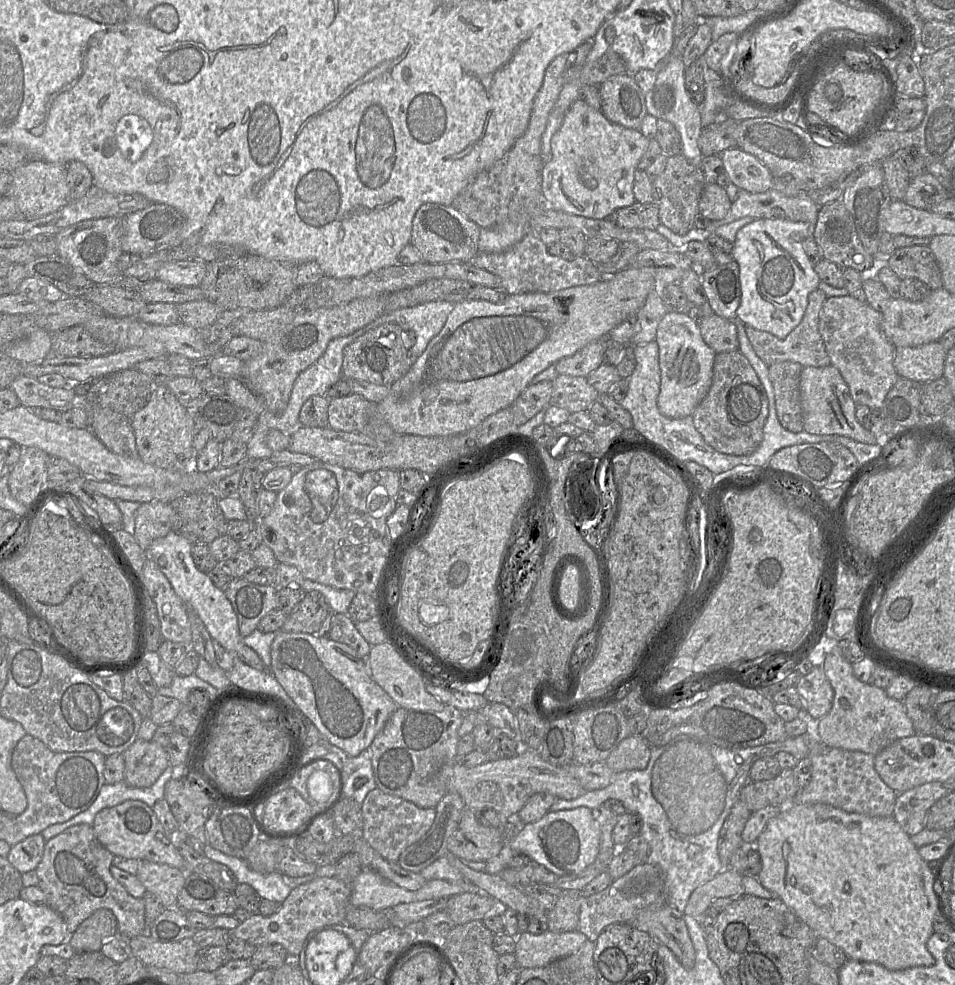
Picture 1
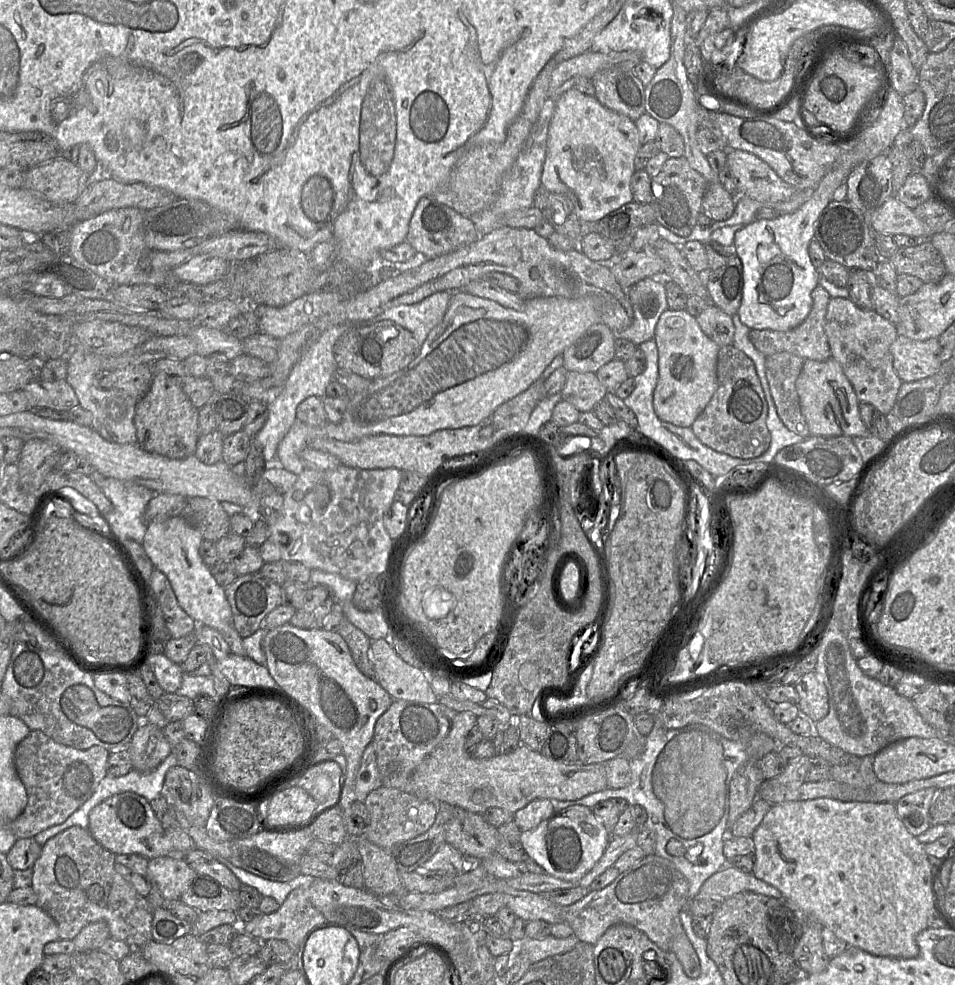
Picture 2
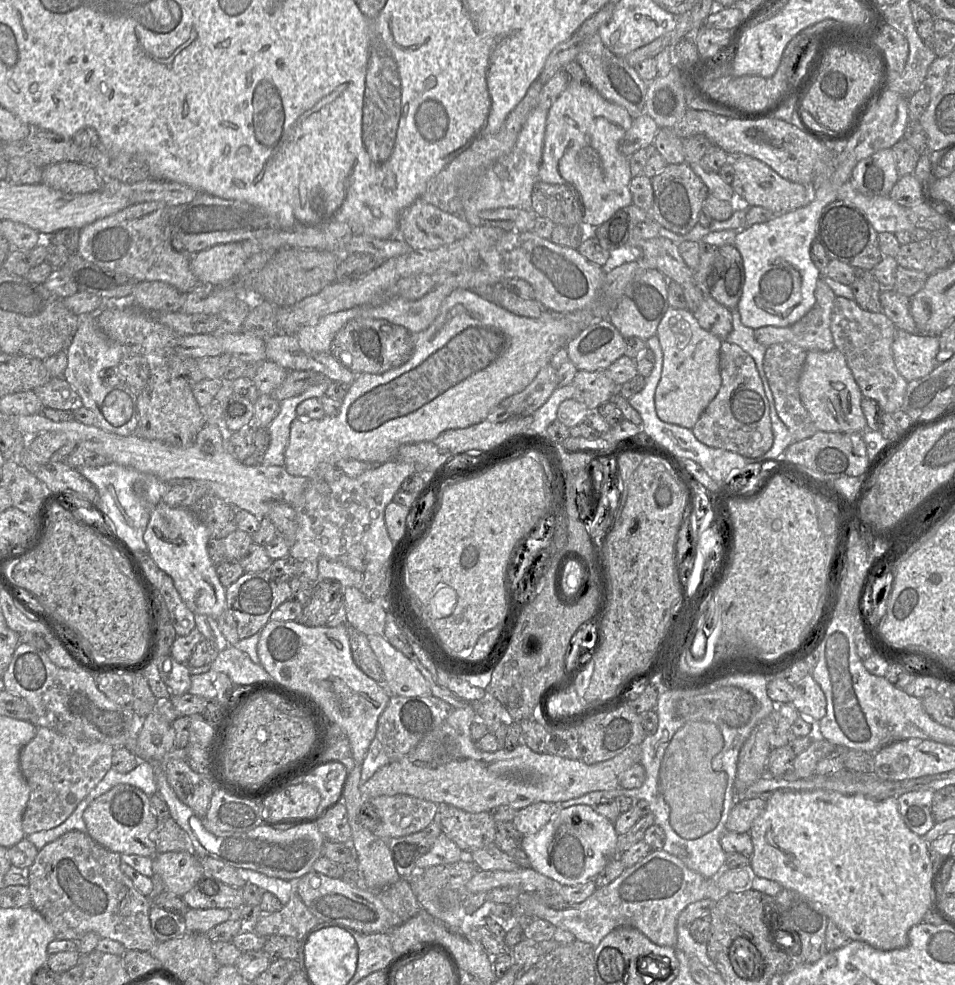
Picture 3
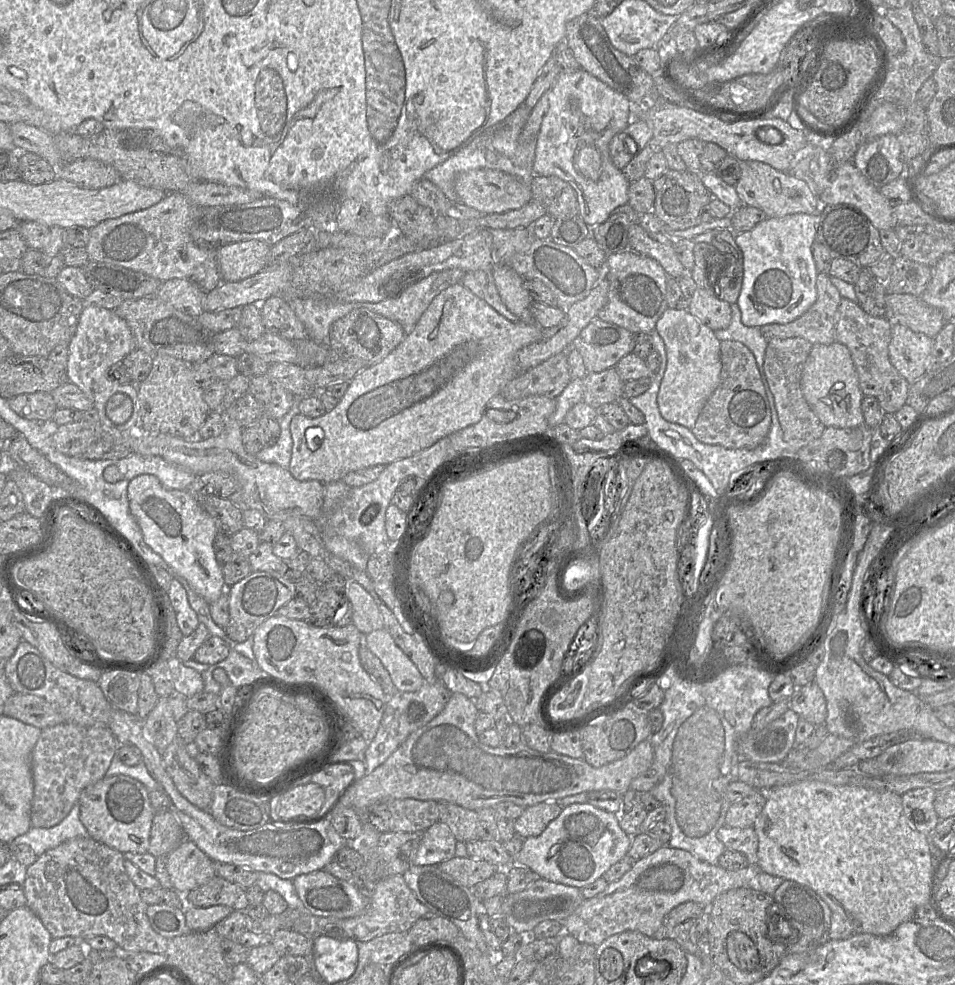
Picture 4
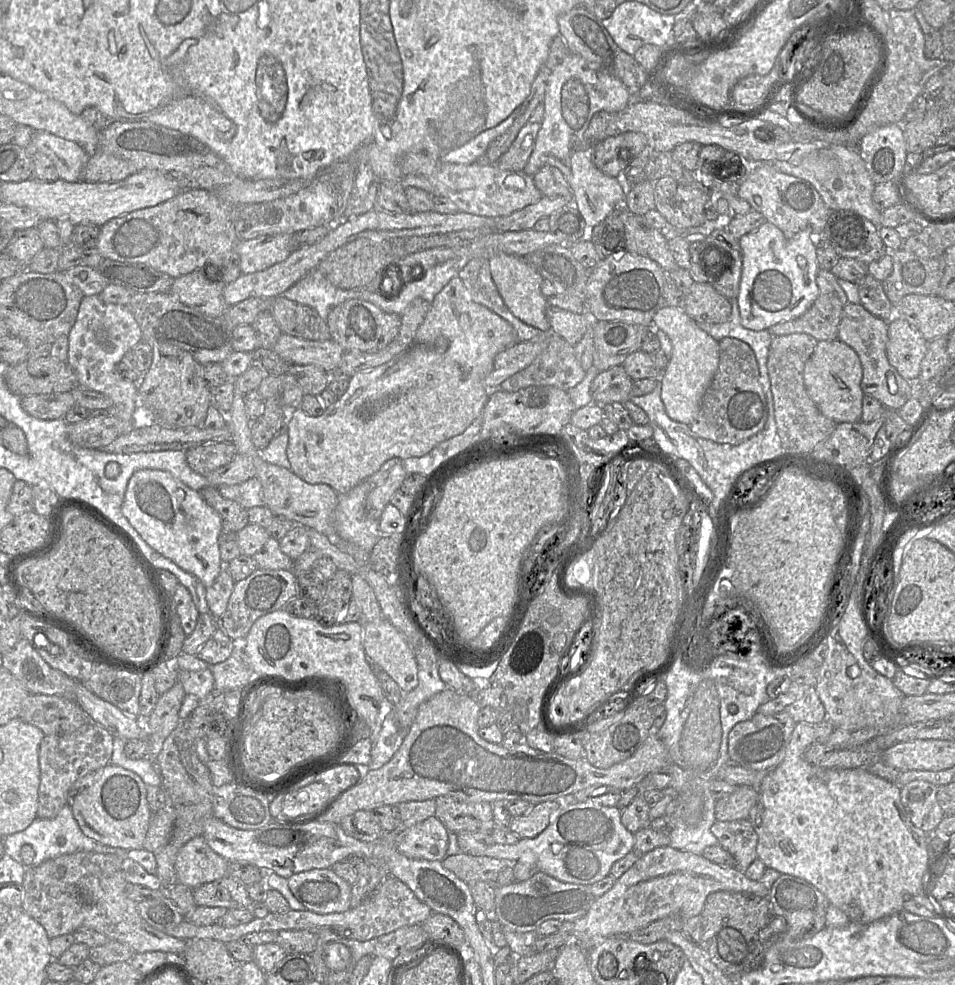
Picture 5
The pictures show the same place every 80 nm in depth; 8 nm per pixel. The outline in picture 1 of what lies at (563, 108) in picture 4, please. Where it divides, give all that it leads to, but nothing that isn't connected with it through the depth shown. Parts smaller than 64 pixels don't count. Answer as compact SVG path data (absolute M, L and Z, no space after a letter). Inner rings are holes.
M577 99L565 113L562 125L551 139L551 158L542 170L542 192L550 209L591 219L605 219L619 208L636 202L633 193L634 173L650 140L639 130L610 122L601 110Z

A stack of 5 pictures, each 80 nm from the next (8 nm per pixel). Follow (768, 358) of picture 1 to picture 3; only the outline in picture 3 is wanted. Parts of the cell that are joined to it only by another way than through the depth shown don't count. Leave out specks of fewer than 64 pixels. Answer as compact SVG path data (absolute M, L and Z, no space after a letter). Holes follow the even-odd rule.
M820 278L815 289L815 304L796 323L787 327L764 326L754 330L754 337L764 347L791 343L806 351L830 351L835 348L831 333L831 314L836 295Z

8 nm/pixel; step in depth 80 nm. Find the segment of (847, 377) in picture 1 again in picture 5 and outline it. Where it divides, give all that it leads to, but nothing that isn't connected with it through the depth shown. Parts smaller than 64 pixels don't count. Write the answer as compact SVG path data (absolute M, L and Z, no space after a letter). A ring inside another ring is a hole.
M848 302L842 311L838 339L853 348L859 356L863 368L861 389L864 394L874 397L885 409L893 411L899 411L914 397L914 384L904 379L888 361L888 321L874 316L862 304Z

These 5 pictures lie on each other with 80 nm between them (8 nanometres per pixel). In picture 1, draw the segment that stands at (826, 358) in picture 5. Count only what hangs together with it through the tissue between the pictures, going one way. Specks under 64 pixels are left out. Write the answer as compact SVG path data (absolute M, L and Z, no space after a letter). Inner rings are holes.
M832 364L825 367L803 367L799 386L804 431L816 435L846 436L866 444L877 443L877 437L856 419L857 404L841 373Z

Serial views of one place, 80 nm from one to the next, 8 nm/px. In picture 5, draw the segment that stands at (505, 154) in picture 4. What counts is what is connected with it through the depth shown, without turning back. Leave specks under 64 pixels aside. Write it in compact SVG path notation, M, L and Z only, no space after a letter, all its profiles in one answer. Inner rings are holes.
M518 106L498 125L482 131L461 147L446 152L441 156L440 161L453 164L472 164L477 162L477 160L485 154L489 144L505 133L520 113L521 108Z

